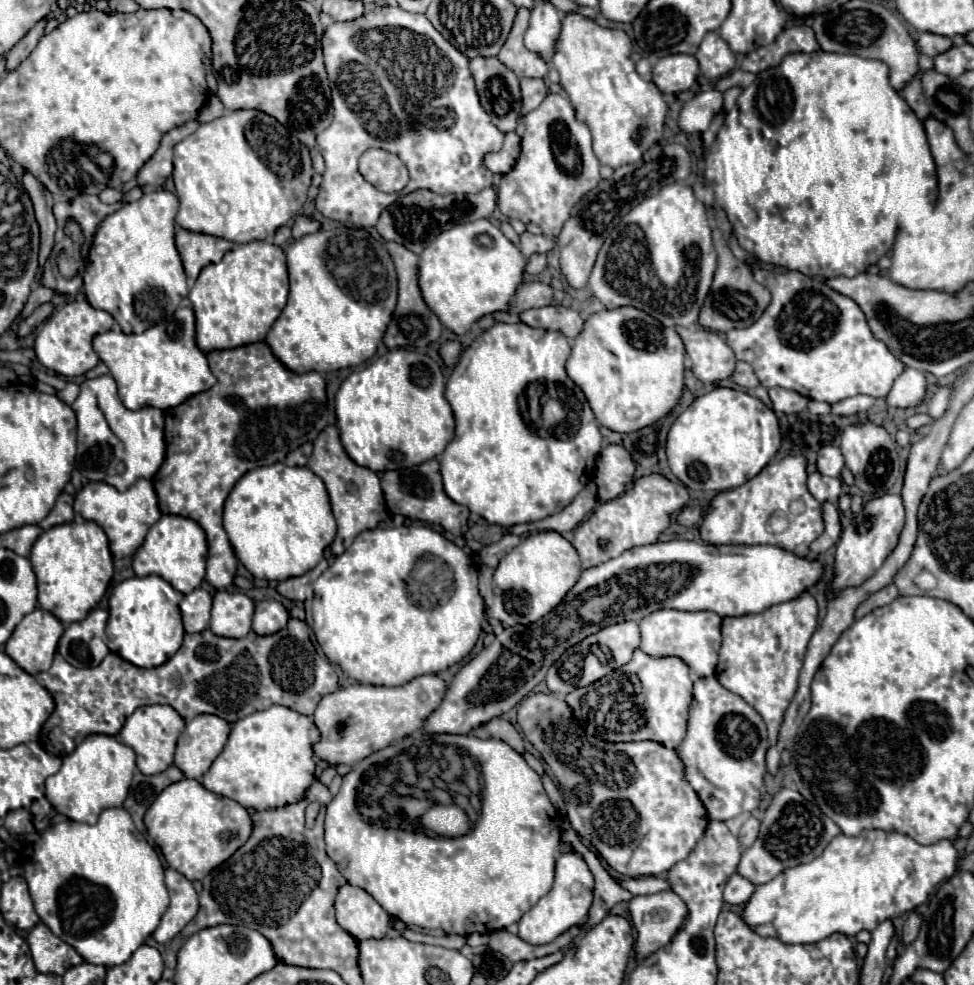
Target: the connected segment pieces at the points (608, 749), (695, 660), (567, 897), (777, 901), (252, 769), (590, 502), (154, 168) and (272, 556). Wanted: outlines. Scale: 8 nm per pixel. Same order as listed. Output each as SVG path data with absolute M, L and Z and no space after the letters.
M540 692L526 696L518 708L518 724L526 740L542 754L544 762L558 778L572 828L586 838L616 872L630 878L666 874L676 862L690 854L698 838L704 834L708 826L708 812L684 776L684 764L678 750L652 740L610 744L606 740L598 740L596 736L586 736L560 694Z
M658 610L640 622L640 632L642 632L640 648L656 658L676 656L684 660L696 676L708 678L714 674L718 664L718 650L722 644L720 626L722 626L722 618L716 612Z
M560 854L556 860L556 876L552 890L518 920L518 936L528 944L548 944L572 926L582 924L592 904L592 888L594 878L586 862L578 854Z
M874 830L874 832L862 832L860 836L854 836L854 838L844 836L844 834L838 834L838 836L824 848L822 856L814 858L812 862L798 864L798 866L794 866L794 868L786 868L786 872L780 872L774 880L756 886L754 894L752 894L750 900L746 902L746 906L744 906L744 910L740 912L740 916L742 916L742 920L744 920L756 934L760 934L760 936L772 936L772 938L778 938L778 940L782 940L782 942L786 942L786 944L814 944L814 942L820 942L820 940L828 938L828 936L834 934L834 932L842 932L842 934L846 934L846 936L854 936L854 934L858 934L860 930L872 932L880 922L884 922L884 920L888 920L888 918L894 918L894 916L900 916L900 914L910 912L910 910L914 910L916 906L920 906L920 904L928 898L928 894L934 890L934 886L936 886L938 882L942 882L944 878L950 878L950 876L956 872L956 862L958 862L958 852L954 850L954 846L952 846L950 840L940 840L938 844L922 846L922 844L914 842L912 838L908 838L906 834L898 834L898 832Z
M270 706L268 710L254 712L232 726L224 750L202 776L202 786L254 810L296 802L314 780L316 764L312 744L318 740L320 732L312 718L286 706Z
M590 482L584 486L584 490L558 514L548 516L540 522L532 522L528 524L520 524L510 527L509 533L515 535L523 535L526 533L535 533L543 530L554 530L554 532L566 532L566 530L574 530L592 510L596 504L596 484Z
M190 120L174 130L170 130L164 138L162 138L162 144L160 148L156 150L156 154L140 168L138 176L136 176L136 182L140 188L162 188L166 178L172 174L172 150L174 146L184 140L186 136L190 136L194 130L198 128L198 122L196 120Z
M278 462L250 470L236 482L224 506L224 530L234 546L238 560L256 578L286 580L292 576L302 576L322 560L326 546L332 544L336 536L336 520L332 516L326 486L318 476L308 468L290 468Z

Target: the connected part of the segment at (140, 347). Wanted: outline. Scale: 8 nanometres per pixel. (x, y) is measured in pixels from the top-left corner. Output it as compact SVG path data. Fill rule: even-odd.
M178 308L170 320L164 320L138 336L124 334L122 330L98 334L94 338L94 350L110 368L110 374L118 384L120 400L128 410L138 410L142 406L154 406L160 410L174 408L186 398L216 384L204 352L194 342L192 308Z

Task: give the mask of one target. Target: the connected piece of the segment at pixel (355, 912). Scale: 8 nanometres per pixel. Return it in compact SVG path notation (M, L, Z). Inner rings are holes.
M352 884L338 890L336 920L356 940L382 938L390 928L388 912L366 890Z

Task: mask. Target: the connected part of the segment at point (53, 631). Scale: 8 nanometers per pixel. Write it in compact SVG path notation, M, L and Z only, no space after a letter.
M36 608L14 628L10 640L6 642L6 654L22 670L36 676L38 672L50 668L62 632L64 626L54 614Z

